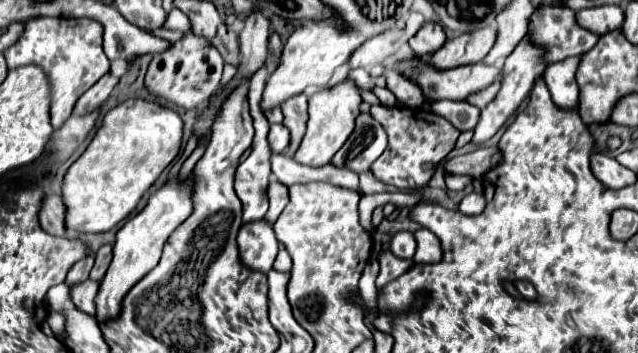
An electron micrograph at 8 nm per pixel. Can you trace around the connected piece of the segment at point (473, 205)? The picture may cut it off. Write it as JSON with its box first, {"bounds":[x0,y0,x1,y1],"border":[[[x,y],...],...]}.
{"bounds":[458,192,486,216],"border":[[[472,192],[472,194],[468,194],[468,196],[462,198],[458,210],[462,214],[466,214],[466,216],[476,216],[476,214],[482,214],[484,208],[486,208],[486,198],[482,194]]]}

